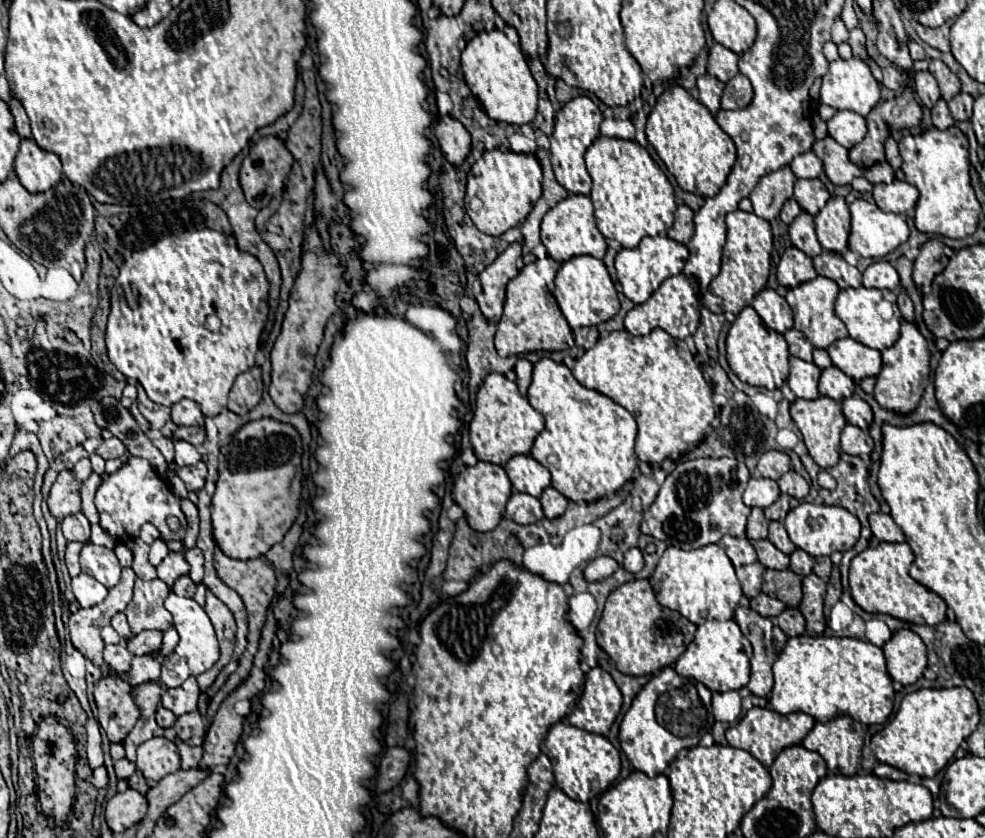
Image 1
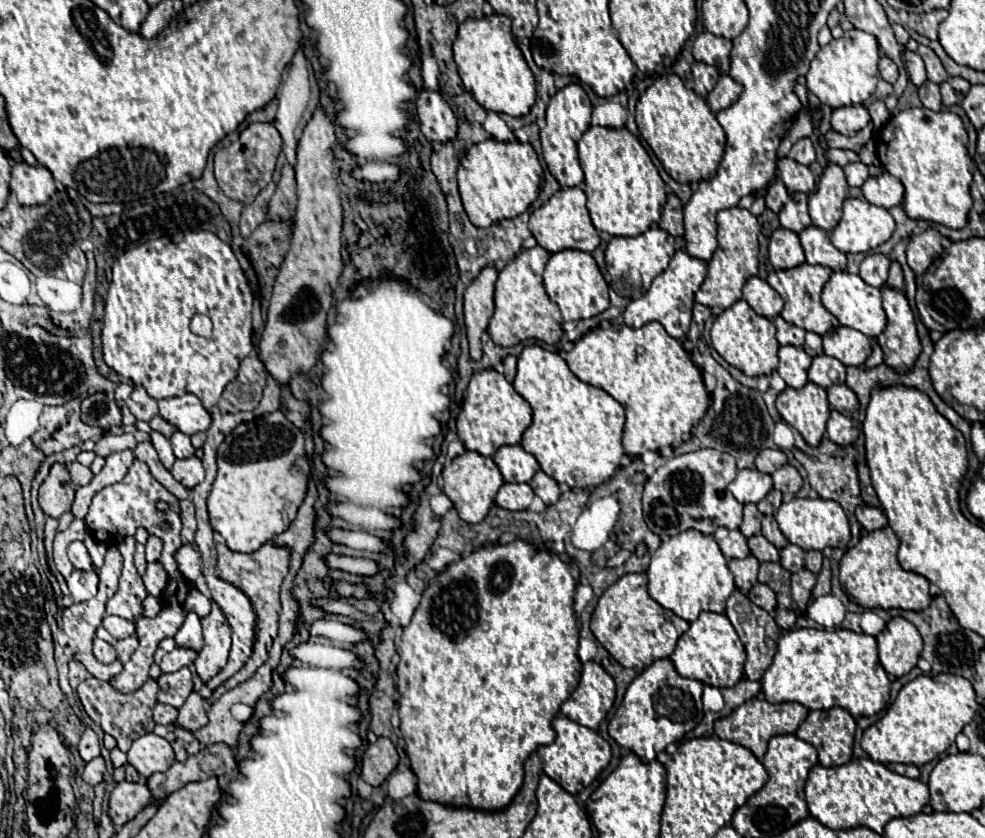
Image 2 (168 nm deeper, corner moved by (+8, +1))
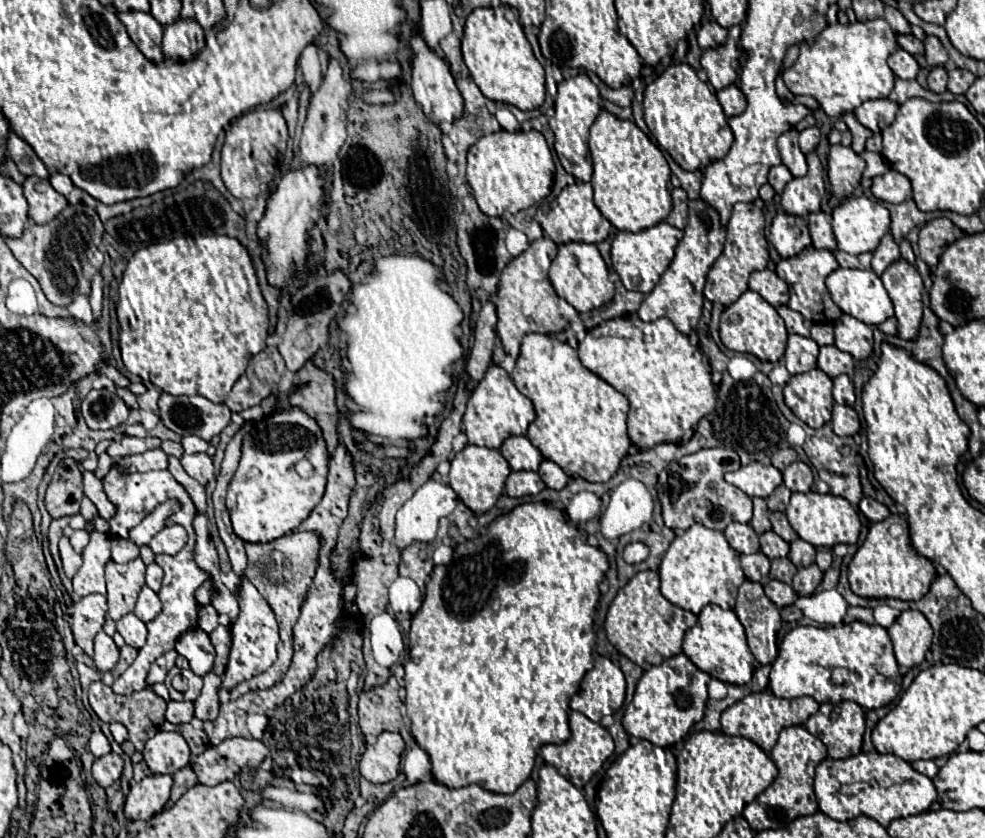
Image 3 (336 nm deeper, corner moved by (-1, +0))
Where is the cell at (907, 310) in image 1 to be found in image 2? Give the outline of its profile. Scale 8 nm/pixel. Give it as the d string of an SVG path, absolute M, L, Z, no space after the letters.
M897 261L891 263L891 267L889 267L889 279L887 281L889 281L887 285L903 289L903 269L901 269L901 265Z

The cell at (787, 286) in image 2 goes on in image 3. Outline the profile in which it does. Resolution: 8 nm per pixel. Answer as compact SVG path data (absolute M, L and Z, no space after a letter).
M814 246L806 248L794 258L780 260L776 266L776 274L788 284L790 288L790 302L788 306L796 312L800 312L810 324L832 324L842 316L842 310L832 302L830 292L826 288L826 278L838 270L838 262L832 252L828 250L816 250Z

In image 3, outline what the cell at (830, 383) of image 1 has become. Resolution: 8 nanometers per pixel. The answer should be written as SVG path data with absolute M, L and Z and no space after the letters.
M822 346L818 354L818 368L828 374L830 378L836 378L840 374L854 376L854 358L836 346Z

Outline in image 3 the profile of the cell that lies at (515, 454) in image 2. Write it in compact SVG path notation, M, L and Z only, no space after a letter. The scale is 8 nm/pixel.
M510 436L502 446L500 454L506 458L514 472L518 470L538 470L540 462L544 460L542 454L532 446L532 442L524 436Z

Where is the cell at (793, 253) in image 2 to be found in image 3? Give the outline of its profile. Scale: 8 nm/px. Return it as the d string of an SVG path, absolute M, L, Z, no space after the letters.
M780 212L770 226L770 242L778 250L780 258L792 258L812 244L806 220Z

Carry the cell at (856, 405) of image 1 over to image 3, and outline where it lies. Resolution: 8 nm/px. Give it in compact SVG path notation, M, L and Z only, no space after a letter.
M842 374L838 378L834 378L834 402L836 404L846 404L846 406L854 406L856 400L856 392L854 392L854 384L852 380Z

